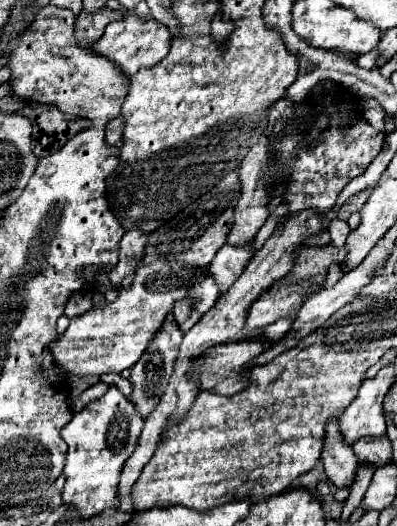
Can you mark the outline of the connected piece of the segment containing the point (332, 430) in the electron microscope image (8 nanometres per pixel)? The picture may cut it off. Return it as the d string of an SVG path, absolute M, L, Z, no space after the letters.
M339 417L329 419L325 429L325 447L321 453L321 461L325 465L325 473L329 481L337 487L351 485L357 473L357 457L353 449L343 441L339 431Z

